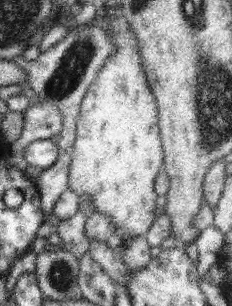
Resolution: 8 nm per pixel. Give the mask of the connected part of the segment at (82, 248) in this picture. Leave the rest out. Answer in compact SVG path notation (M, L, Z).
M78 210L72 217L61 220L57 225L56 235L64 243L64 250L72 253L76 259L89 253L91 240L86 236L87 215Z

